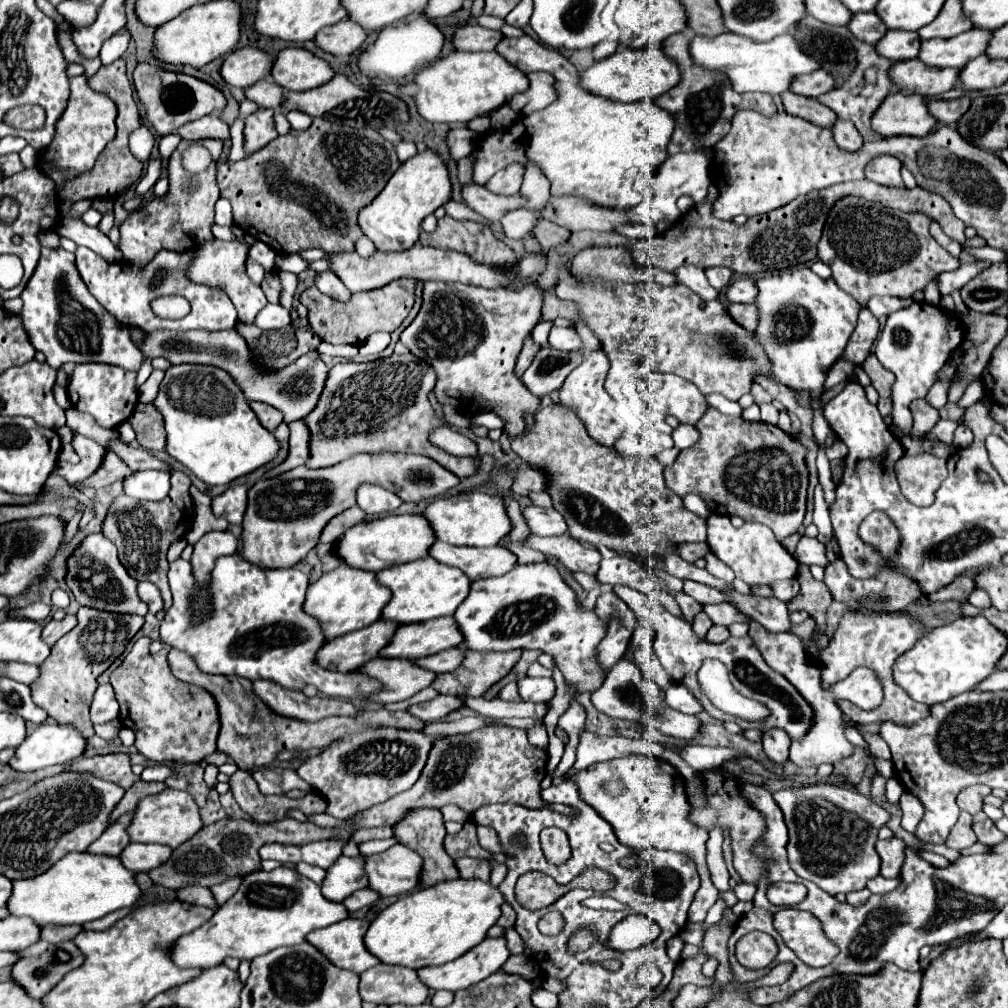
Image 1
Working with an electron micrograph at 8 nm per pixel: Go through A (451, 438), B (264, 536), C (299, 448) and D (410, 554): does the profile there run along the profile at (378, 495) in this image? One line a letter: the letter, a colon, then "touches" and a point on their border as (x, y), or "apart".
A: apart
B: touches (381, 487)
C: apart
D: touches (382, 515)

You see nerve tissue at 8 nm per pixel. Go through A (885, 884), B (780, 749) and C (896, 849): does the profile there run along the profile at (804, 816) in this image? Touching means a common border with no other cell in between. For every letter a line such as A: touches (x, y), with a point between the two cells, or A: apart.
A: touches (870, 879)
B: apart
C: touches (878, 854)

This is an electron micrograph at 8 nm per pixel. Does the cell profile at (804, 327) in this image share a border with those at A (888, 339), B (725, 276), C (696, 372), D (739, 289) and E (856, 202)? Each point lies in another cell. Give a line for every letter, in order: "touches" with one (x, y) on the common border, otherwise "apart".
A: apart
B: apart
C: touches (766, 352)
D: touches (758, 290)
E: touches (846, 291)

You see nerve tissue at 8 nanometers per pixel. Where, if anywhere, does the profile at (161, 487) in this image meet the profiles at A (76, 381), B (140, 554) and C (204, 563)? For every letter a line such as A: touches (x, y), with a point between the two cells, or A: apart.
A: apart
B: touches (150, 499)
C: apart

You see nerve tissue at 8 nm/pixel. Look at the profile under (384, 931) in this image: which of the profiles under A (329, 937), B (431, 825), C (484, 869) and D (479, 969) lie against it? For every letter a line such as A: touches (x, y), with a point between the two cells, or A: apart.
A: touches (365, 944)
B: touches (439, 881)
C: touches (474, 877)
D: touches (455, 958)

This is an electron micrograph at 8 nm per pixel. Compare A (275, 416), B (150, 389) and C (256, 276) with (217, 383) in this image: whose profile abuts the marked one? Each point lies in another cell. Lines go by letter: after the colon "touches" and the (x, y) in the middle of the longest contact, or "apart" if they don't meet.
A: touches (258, 419)
B: touches (158, 387)
C: apart

